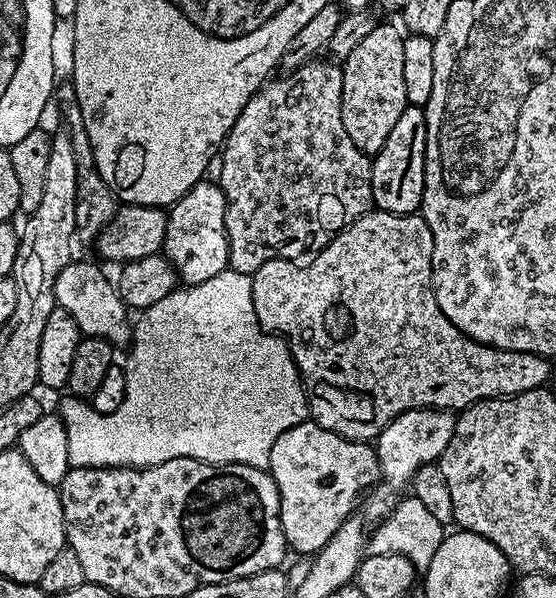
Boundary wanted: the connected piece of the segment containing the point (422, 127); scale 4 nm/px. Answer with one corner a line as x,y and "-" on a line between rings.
407,105
406,110
396,120
388,140
384,140
384,148
373,155
370,167
372,180
372,196
374,206
389,214
416,214
421,211
424,196
424,164
426,163
426,112
421,106

